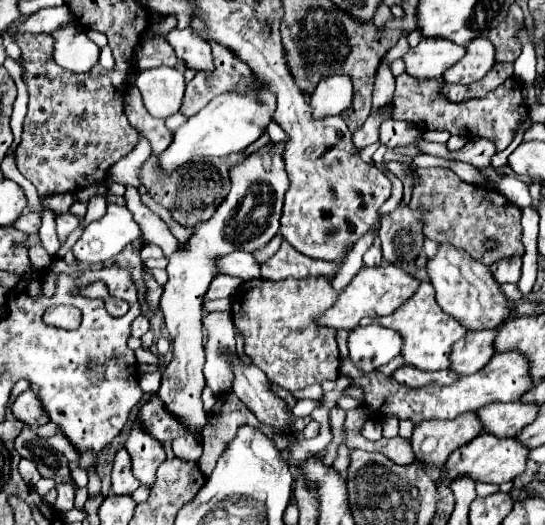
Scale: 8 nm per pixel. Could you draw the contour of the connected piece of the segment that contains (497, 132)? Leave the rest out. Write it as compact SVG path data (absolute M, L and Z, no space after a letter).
M409 74L397 76L397 88L393 96L395 104L395 120L413 122L423 130L447 130L449 134L459 134L465 138L487 138L495 144L497 152L503 152L515 138L521 128L521 122L527 118L527 110L523 110L525 102L521 96L521 86L515 78L505 80L505 84L491 90L485 98L477 98L477 102L451 102L441 94L441 82L437 78L419 80Z

